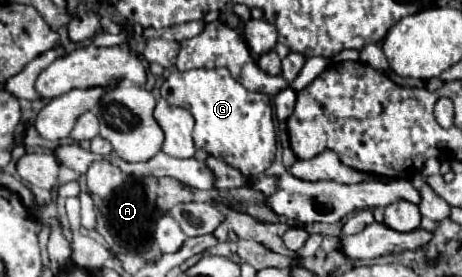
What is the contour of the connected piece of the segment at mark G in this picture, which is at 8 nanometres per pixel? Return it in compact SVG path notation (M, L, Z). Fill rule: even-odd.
M211 68L211 70L187 70L187 72L171 72L159 88L159 96L167 100L171 106L185 108L195 118L193 140L197 150L207 150L211 156L239 168L245 176L257 176L265 172L265 168L273 162L276 154L275 120L271 99L259 92L247 92L235 78L229 76L225 68Z

